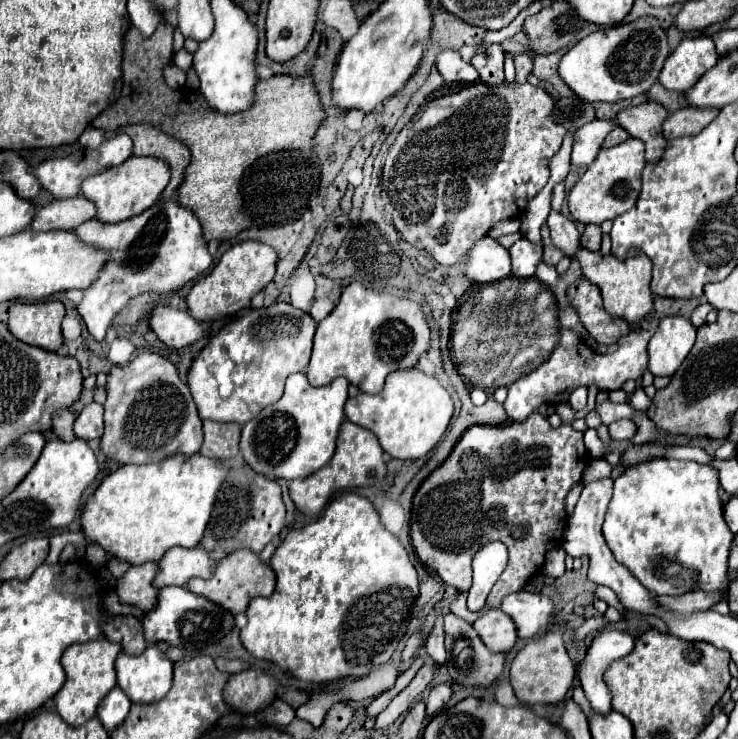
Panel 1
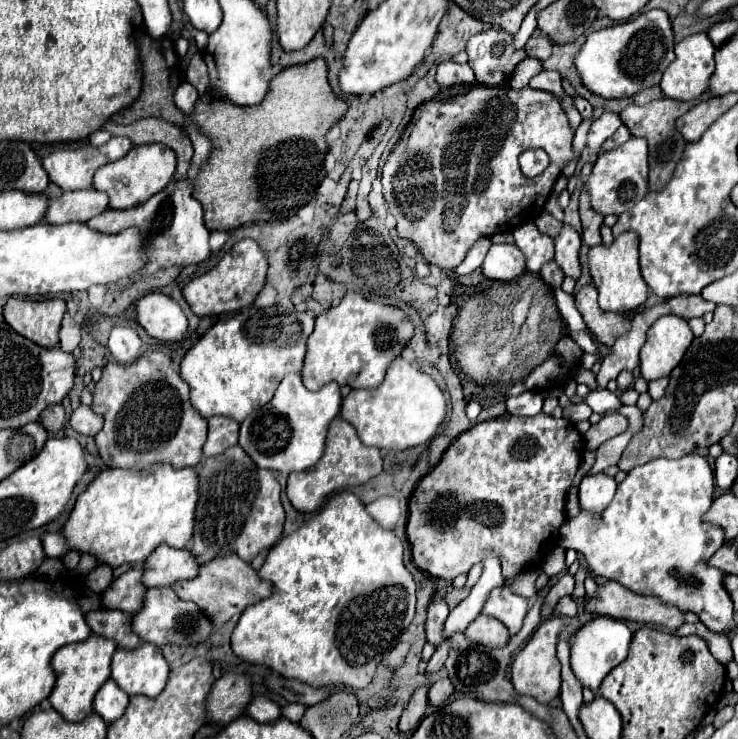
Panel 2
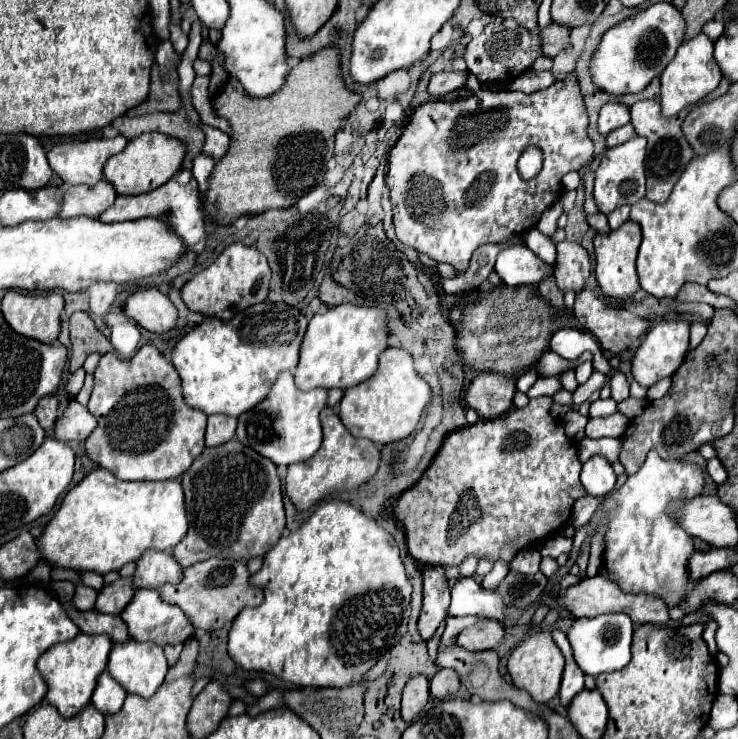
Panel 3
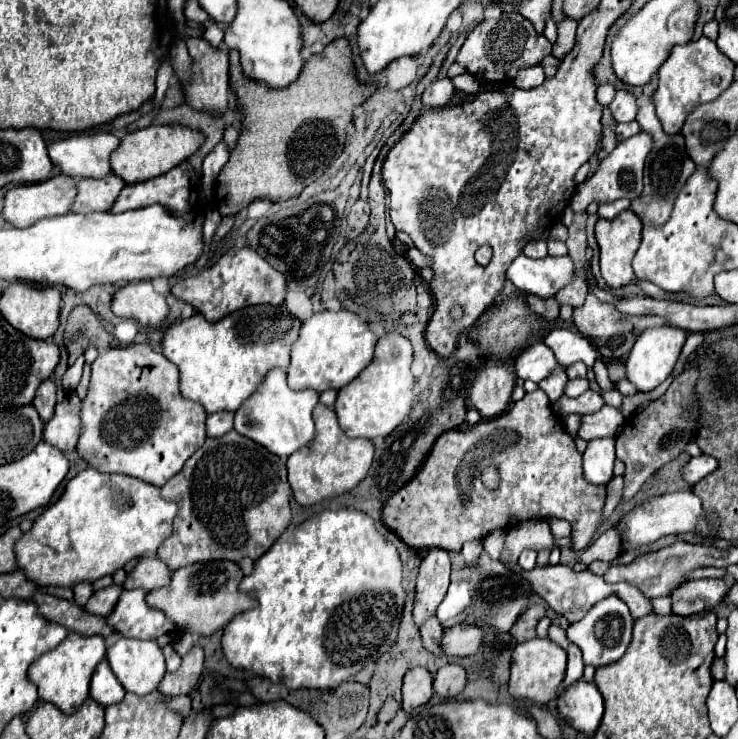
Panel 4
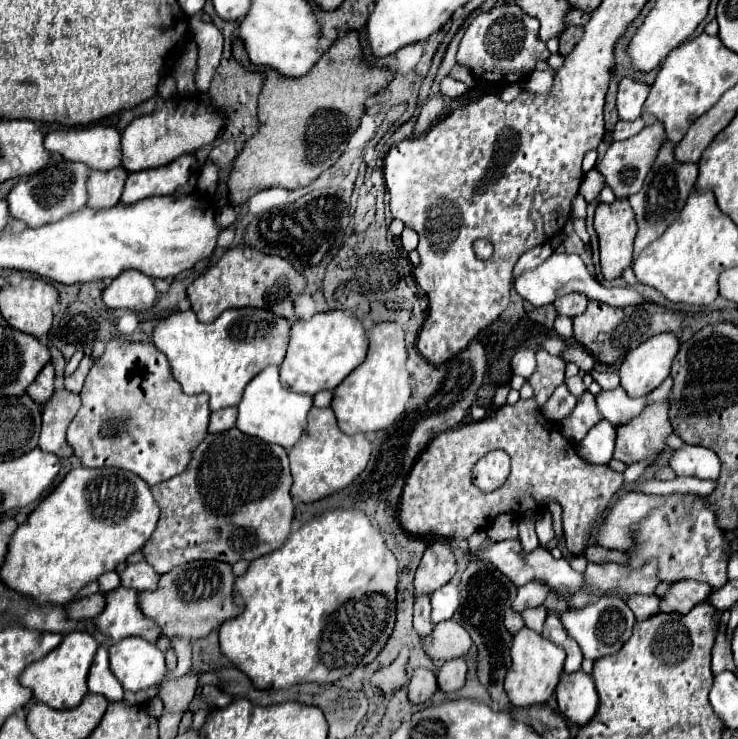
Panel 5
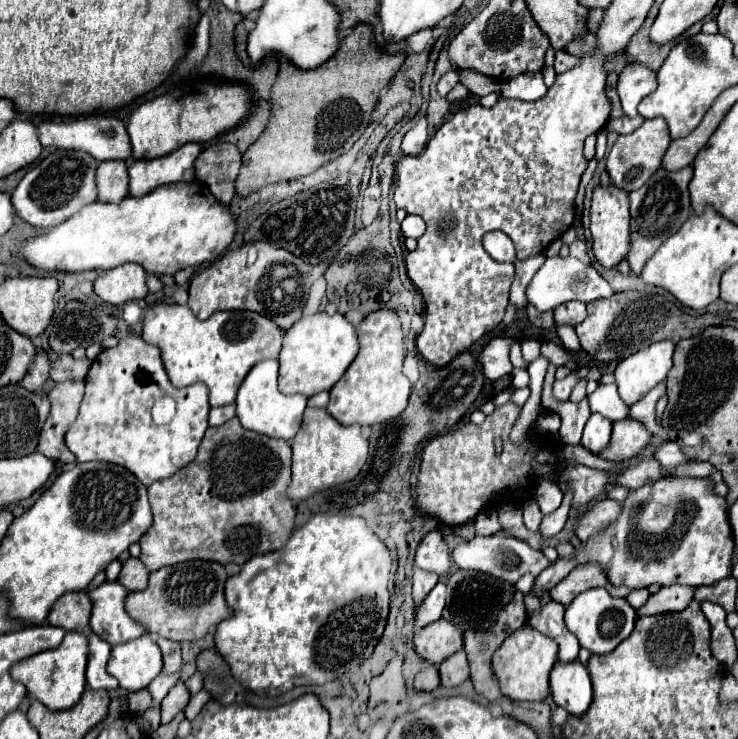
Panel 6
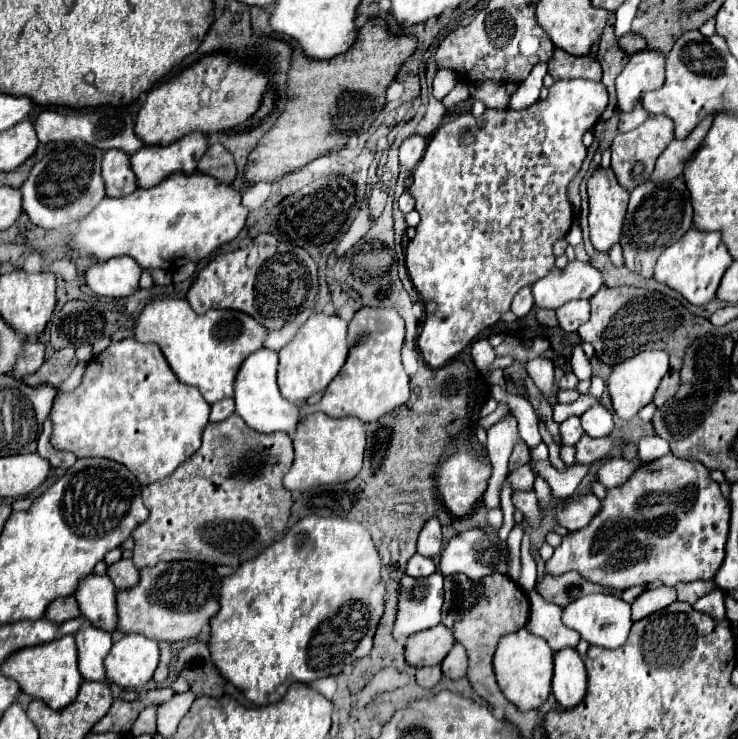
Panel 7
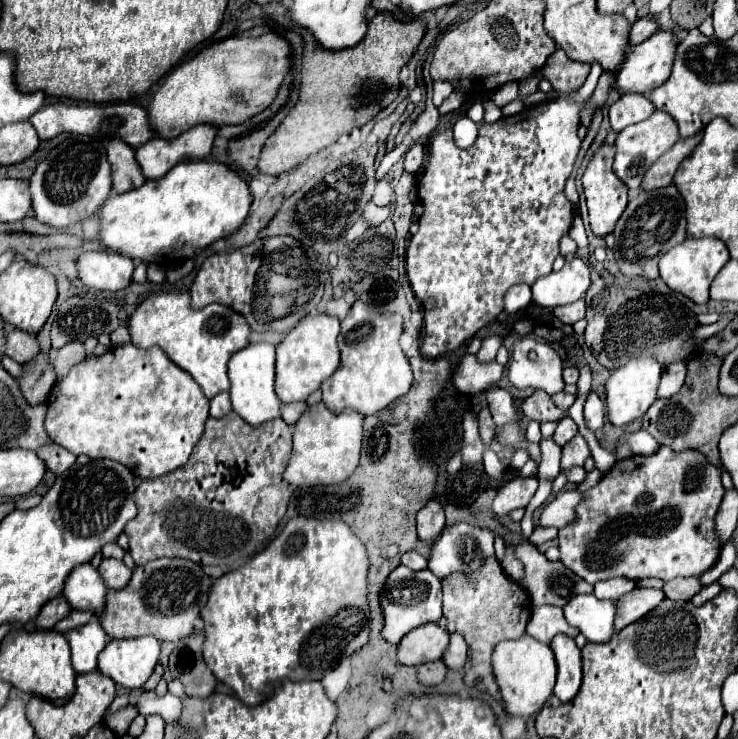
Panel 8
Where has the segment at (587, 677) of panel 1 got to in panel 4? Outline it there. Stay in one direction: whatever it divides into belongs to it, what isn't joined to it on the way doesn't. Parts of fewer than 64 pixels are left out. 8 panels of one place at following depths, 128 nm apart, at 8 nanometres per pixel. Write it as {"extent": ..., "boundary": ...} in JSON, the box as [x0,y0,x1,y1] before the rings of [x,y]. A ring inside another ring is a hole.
{"extent":[566,596,634,668],"boundary":[[[610,596],[608,600],[602,600],[600,604],[596,604],[596,608],[592,608],[592,612],[588,612],[580,622],[570,624],[566,634],[568,634],[568,640],[582,650],[584,664],[600,668],[600,666],[614,664],[624,656],[632,638],[632,624],[634,620],[628,612],[628,606],[616,596]]]}

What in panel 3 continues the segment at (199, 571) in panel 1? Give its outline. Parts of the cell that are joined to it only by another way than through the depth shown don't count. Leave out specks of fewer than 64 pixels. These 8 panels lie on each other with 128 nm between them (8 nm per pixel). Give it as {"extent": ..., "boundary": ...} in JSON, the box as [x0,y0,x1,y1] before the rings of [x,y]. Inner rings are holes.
{"extent":[134,550,182,588],"boundary":[[[148,550],[138,560],[138,568],[134,572],[136,588],[160,588],[168,582],[182,580],[182,566],[172,556],[172,552],[164,550]]]}

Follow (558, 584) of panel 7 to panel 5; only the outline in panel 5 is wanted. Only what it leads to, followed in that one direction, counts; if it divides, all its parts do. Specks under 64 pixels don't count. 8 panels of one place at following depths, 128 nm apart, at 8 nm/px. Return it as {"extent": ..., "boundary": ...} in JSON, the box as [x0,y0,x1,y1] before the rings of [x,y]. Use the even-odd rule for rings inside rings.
{"extent":[586,560,660,594],"boundary":[[[657,560],[646,562],[642,568],[626,568],[624,564],[588,564],[586,576],[596,584],[596,588],[620,588],[620,592],[634,594],[654,594],[660,584],[657,576]]]}

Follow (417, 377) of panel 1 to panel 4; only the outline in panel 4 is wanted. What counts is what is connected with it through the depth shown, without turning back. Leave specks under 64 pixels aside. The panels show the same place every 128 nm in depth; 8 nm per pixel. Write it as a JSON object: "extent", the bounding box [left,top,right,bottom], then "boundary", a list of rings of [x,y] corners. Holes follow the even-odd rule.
{"extent":[336,332,416,438],"boundary":[[[390,332],[382,336],[376,344],[374,360],[372,364],[352,380],[352,384],[344,386],[344,390],[338,392],[336,398],[336,414],[342,430],[350,438],[386,438],[390,434],[390,428],[396,430],[400,424],[404,424],[412,412],[412,404],[416,400],[416,380],[410,372],[412,364],[412,346],[410,342],[400,336],[398,332]]]}

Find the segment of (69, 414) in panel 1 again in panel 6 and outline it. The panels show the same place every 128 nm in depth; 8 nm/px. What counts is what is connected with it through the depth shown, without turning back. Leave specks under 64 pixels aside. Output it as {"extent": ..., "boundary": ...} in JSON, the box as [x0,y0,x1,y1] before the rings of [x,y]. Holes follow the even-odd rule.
{"extent":[20,350,50,394],"boundary":[[[38,350],[38,356],[36,356],[32,368],[28,370],[28,374],[24,376],[24,380],[20,384],[30,392],[42,394],[44,386],[48,382],[48,376],[50,376],[50,360],[44,350]]]}

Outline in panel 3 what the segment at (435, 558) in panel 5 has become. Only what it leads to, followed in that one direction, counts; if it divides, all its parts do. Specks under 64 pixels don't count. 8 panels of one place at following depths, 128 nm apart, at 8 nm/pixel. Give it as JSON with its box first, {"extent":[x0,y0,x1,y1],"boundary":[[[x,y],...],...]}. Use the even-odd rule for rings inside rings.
{"extent":[418,568,450,640],"boundary":[[[424,568],[424,606],[418,620],[418,630],[424,640],[430,640],[438,626],[446,620],[450,606],[450,588],[444,568]]]}

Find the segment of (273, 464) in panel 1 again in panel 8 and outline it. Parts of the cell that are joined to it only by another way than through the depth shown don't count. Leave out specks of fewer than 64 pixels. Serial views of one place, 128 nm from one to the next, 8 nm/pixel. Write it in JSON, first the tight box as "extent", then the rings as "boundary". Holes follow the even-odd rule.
{"extent":[228,342,282,426],"boundary":[[[266,342],[250,344],[248,348],[236,352],[228,364],[228,376],[230,376],[230,398],[232,398],[232,408],[238,412],[250,426],[260,426],[264,422],[270,422],[274,418],[280,418],[280,406],[282,402],[278,400],[274,392],[274,346]]]}

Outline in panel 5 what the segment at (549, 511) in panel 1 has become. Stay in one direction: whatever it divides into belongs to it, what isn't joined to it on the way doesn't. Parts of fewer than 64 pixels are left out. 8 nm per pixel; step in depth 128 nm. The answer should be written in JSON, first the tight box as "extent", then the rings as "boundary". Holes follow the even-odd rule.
{"extent":[396,398,622,556],"boundary":[[[528,398],[528,400],[518,400],[512,406],[504,404],[480,422],[466,424],[462,428],[438,434],[426,446],[426,450],[420,454],[418,462],[414,464],[414,468],[406,480],[396,516],[398,516],[400,526],[406,532],[410,532],[412,536],[422,538],[424,534],[426,536],[434,534],[434,536],[448,538],[448,540],[466,540],[470,534],[474,534],[478,530],[486,530],[500,514],[514,512],[516,516],[526,516],[528,512],[538,512],[538,510],[546,508],[550,502],[558,502],[562,506],[566,546],[572,556],[578,556],[588,546],[588,538],[590,538],[594,526],[602,518],[604,510],[608,508],[612,496],[618,492],[620,486],[622,486],[622,474],[610,470],[608,466],[596,468],[594,464],[588,464],[586,460],[582,460],[576,454],[574,444],[562,436],[560,426],[556,422],[550,422],[542,414],[542,410],[534,398]],[[498,448],[510,456],[512,470],[502,488],[494,490],[492,494],[486,494],[472,484],[472,466],[482,456],[486,456],[490,450],[498,450]]]}

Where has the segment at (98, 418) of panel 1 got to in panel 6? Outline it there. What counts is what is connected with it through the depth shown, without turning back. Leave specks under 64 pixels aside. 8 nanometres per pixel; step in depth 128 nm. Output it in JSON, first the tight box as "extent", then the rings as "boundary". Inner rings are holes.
{"extent":[38,380,84,462],"boundary":[[[72,380],[60,382],[48,392],[50,414],[40,430],[40,442],[38,442],[38,450],[44,456],[60,462],[76,460],[74,454],[68,450],[64,436],[70,424],[78,416],[82,396],[84,396],[84,382],[72,382]]]}

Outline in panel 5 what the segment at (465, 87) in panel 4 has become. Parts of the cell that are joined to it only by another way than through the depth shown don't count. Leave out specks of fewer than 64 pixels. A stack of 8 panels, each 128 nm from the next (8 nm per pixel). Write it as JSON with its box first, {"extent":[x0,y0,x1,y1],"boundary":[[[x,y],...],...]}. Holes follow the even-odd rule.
{"extent":[440,76,470,98],"boundary":[[[448,76],[448,78],[444,78],[444,80],[442,80],[440,90],[442,90],[442,94],[444,94],[444,96],[448,96],[448,98],[456,98],[456,96],[466,94],[470,88],[468,88],[464,82],[454,80],[454,78],[450,78],[450,76]]]}

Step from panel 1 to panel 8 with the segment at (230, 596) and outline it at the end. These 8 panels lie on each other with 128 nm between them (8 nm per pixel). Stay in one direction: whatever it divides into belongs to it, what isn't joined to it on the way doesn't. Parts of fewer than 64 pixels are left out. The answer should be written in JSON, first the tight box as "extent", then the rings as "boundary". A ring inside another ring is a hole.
{"extent":[100,558,212,640],"boundary":[[[162,558],[136,566],[132,580],[122,590],[108,590],[108,612],[100,616],[110,638],[156,636],[158,640],[182,640],[194,634],[194,622],[208,602],[212,578],[192,560]]]}

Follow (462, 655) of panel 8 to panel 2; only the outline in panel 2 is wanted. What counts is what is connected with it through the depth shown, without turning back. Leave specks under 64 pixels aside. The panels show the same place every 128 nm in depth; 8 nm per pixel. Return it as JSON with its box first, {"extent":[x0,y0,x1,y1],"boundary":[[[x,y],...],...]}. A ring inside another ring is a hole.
{"extent":[428,678,454,706],"boundary":[[[440,678],[440,680],[436,680],[432,684],[432,688],[428,692],[428,702],[432,706],[440,706],[440,704],[444,704],[452,696],[452,692],[454,692],[454,686],[450,684],[450,680],[448,678]]]}

